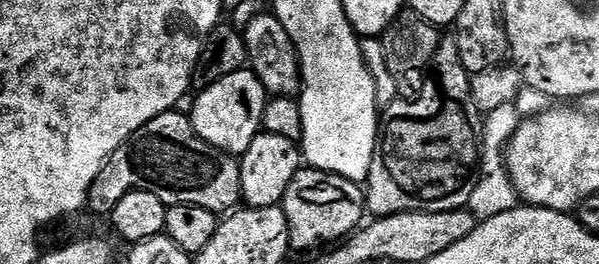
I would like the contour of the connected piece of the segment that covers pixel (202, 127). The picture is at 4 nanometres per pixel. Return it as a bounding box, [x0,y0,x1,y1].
[191,69,267,157]

